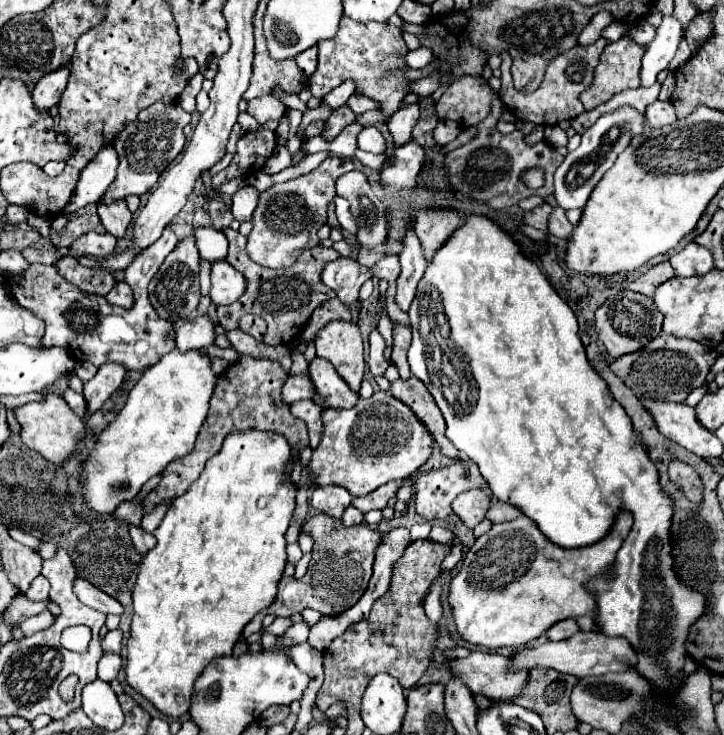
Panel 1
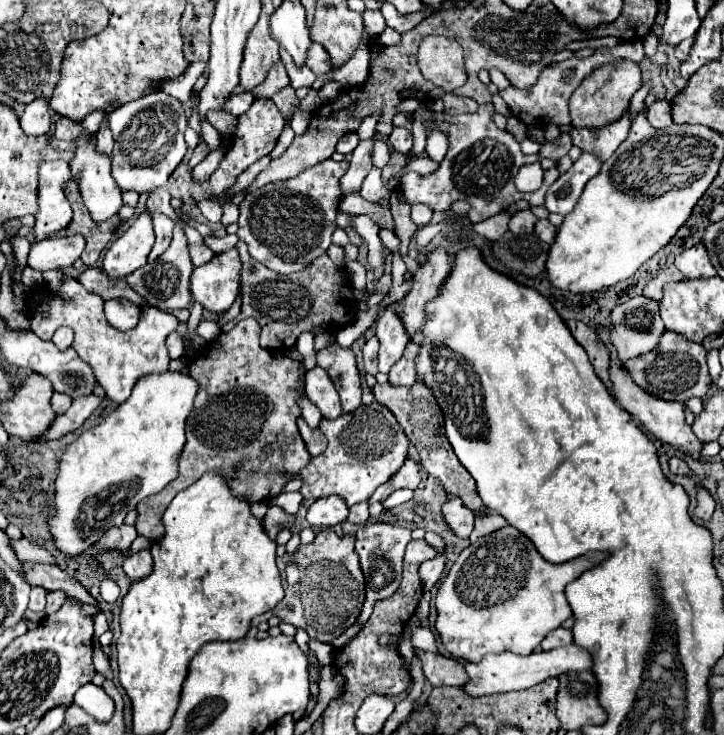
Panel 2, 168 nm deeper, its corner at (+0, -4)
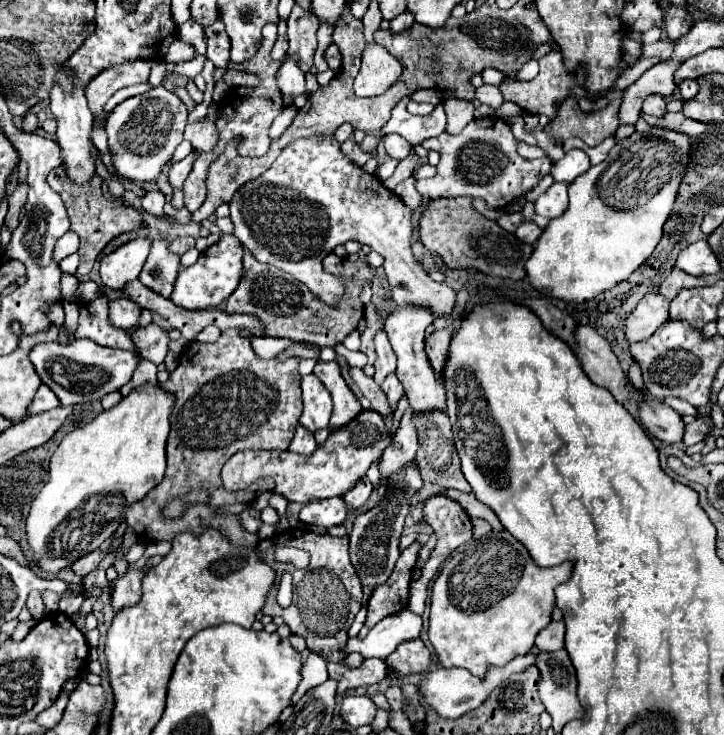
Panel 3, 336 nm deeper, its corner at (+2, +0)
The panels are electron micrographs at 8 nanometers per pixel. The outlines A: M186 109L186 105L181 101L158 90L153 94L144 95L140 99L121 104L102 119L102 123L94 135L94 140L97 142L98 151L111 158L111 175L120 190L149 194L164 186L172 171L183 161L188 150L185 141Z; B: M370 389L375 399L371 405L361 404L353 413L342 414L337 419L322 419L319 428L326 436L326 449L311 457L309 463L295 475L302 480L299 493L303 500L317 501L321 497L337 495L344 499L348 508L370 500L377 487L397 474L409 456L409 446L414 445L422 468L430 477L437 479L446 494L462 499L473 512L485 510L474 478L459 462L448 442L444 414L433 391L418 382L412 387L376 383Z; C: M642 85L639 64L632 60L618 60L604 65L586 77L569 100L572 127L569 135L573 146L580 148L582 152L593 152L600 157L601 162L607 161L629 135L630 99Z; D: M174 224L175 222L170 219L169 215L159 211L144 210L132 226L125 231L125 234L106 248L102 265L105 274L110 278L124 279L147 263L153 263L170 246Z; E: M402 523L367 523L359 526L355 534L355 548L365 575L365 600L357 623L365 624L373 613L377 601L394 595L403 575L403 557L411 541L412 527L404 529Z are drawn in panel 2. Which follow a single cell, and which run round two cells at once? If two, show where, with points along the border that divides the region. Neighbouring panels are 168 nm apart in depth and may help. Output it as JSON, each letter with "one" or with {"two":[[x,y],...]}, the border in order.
{"A":{"two":[[108,115],[108,126],[113,139],[111,157]]},"B":{"two":[[375,401],[383,404],[391,412],[411,444]]},"C":{"two":[[627,113],[593,131],[587,127],[572,128]]},"D":{"two":[[148,210],[154,241],[149,250],[147,262]]},"E":"one"}

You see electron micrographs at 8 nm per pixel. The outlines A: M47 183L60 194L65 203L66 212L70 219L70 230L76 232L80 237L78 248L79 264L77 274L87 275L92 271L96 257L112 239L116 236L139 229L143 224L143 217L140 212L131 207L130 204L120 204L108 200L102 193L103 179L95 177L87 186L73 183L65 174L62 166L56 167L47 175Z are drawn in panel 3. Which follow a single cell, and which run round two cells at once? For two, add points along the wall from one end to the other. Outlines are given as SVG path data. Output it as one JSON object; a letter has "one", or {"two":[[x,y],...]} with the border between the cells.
{"A":"one"}

